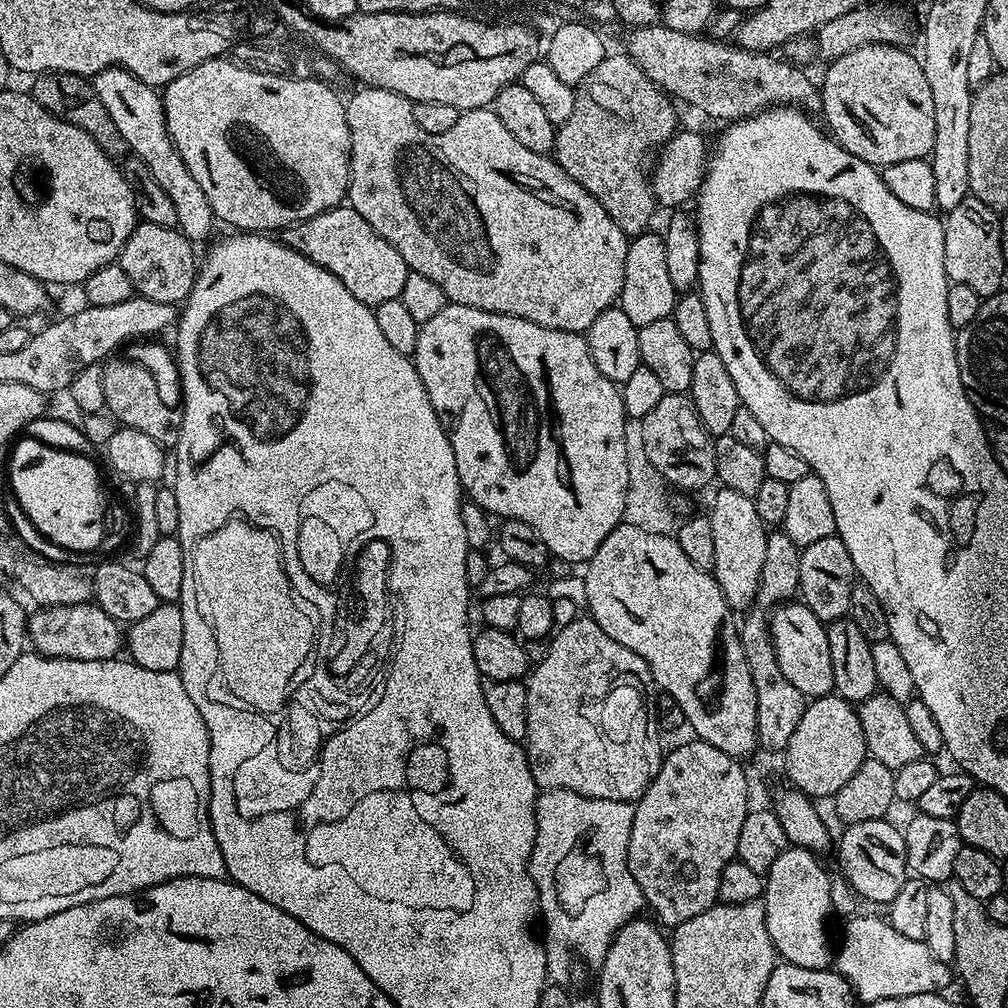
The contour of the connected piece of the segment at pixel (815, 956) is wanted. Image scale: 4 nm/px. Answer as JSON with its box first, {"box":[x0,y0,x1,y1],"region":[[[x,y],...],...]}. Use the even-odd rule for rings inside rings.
{"box":[762,846,834,968],"region":[[[789,846],[766,874],[762,903],[766,914],[766,930],[776,947],[781,961],[803,968],[828,968],[834,960],[834,944],[828,941],[828,915],[832,912],[832,884],[828,872],[819,864],[817,857],[805,848]]]}

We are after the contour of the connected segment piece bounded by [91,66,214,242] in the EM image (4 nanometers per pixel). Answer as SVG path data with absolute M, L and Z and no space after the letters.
M119 66L102 70L91 77L91 82L98 98L102 98L102 106L106 106L110 118L114 118L118 134L122 134L122 138L127 142L128 152L142 158L142 162L150 166L150 174L154 174L158 186L166 190L166 195L174 206L174 214L178 214L176 227L184 233L187 240L199 242L206 239L212 232L212 224L214 225L212 207L202 186L194 182L194 174L186 170L170 138L161 93Z

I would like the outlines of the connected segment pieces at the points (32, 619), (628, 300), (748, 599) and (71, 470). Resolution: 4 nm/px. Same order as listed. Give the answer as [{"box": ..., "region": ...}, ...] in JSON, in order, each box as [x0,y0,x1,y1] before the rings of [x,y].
[{"box":[26,602,126,660],"region":[[[95,602],[70,606],[40,606],[26,620],[26,640],[41,656],[63,660],[114,660],[121,655],[126,636],[120,621],[110,618]]]},{"box":[618,230,678,329],"region":[[[645,230],[639,236],[629,239],[626,250],[626,274],[620,277],[618,307],[630,318],[636,329],[650,326],[650,322],[669,319],[678,295],[674,282],[670,282],[670,274],[666,271],[664,237],[659,231],[652,231]]]},{"box":[707,487,769,610],"region":[[[726,487],[712,500],[712,512],[707,513],[710,530],[714,530],[714,566],[712,572],[718,586],[733,610],[751,609],[756,603],[758,586],[762,578],[762,562],[766,562],[766,542],[769,529],[758,518],[758,510],[751,496],[738,494]]]},{"box":[12,438,106,552],"region":[[[31,438],[17,439],[12,450],[12,492],[16,495],[21,510],[28,515],[29,522],[60,548],[69,548],[72,552],[99,549],[104,533],[106,499],[100,493],[100,472],[91,464],[92,460],[87,455],[54,449]]]}]

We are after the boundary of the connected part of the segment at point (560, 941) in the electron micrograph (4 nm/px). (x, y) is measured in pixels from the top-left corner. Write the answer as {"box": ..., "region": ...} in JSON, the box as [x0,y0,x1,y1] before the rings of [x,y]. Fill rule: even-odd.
{"box":[528,788,645,985],"region":[[[550,788],[536,797],[536,841],[528,860],[528,873],[536,883],[542,917],[542,943],[546,954],[548,980],[567,985],[572,976],[572,952],[577,952],[592,970],[599,969],[610,950],[616,932],[645,911],[644,895],[628,869],[630,830],[634,807],[627,800],[591,800],[570,790]]]}

